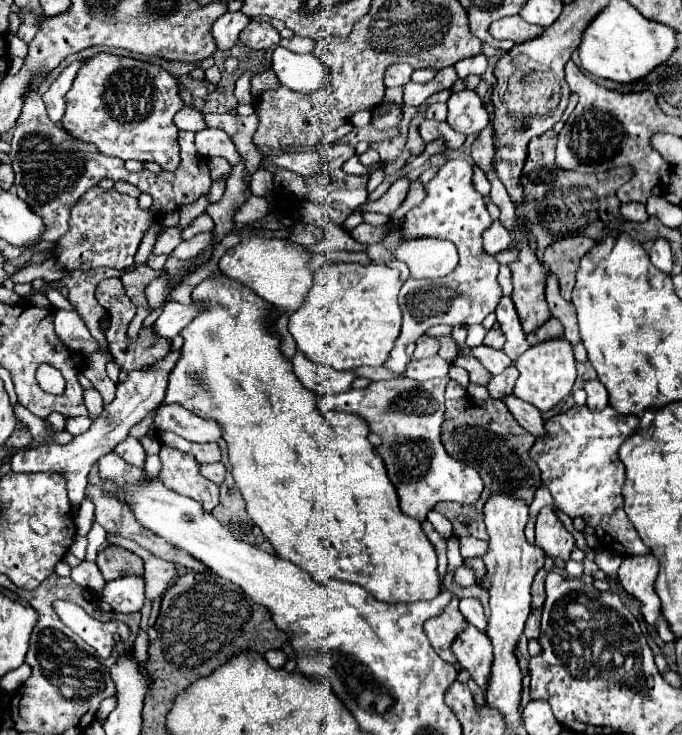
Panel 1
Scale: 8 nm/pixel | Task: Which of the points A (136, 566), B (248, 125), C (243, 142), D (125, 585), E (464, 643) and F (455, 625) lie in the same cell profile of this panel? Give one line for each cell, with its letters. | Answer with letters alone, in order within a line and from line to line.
A
B C
D
E
F

